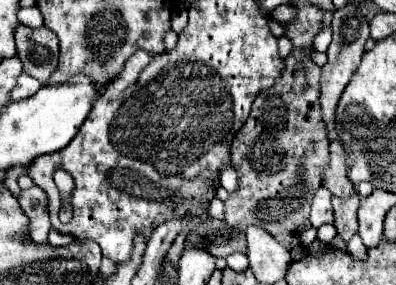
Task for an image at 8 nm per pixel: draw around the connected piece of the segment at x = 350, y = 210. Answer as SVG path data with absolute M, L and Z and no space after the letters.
M352 193L346 199L340 197L332 197L332 205L334 205L334 227L338 229L338 235L344 241L350 241L350 237L358 231L358 221L356 221L356 209L360 203L360 195Z

